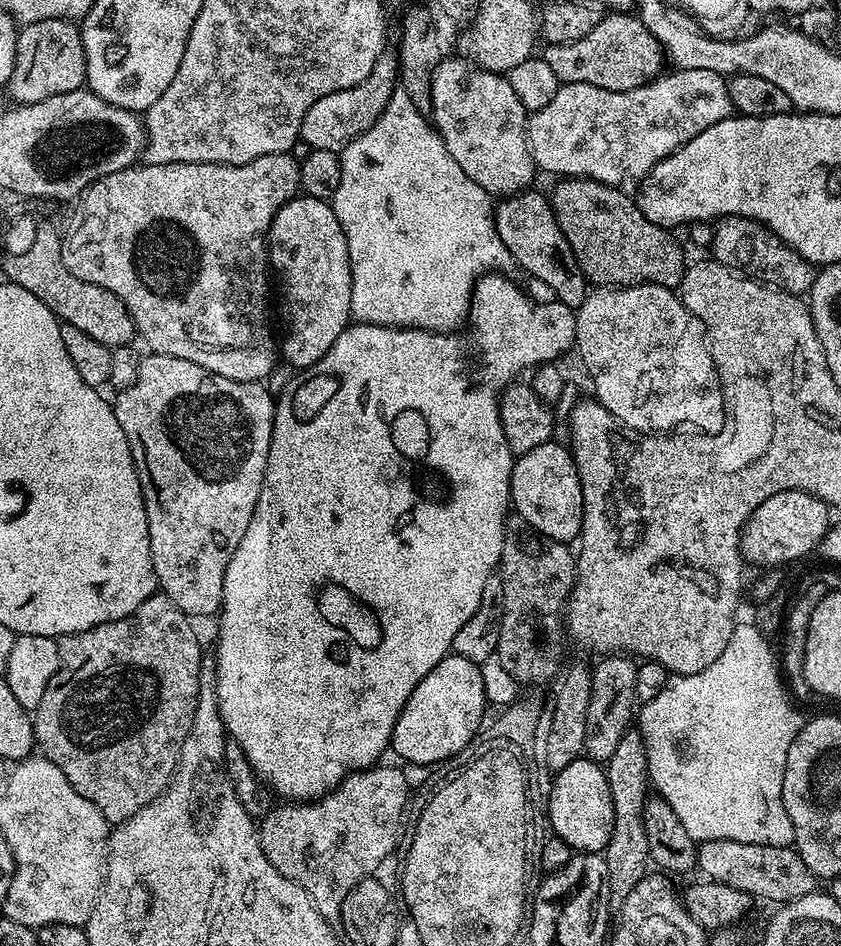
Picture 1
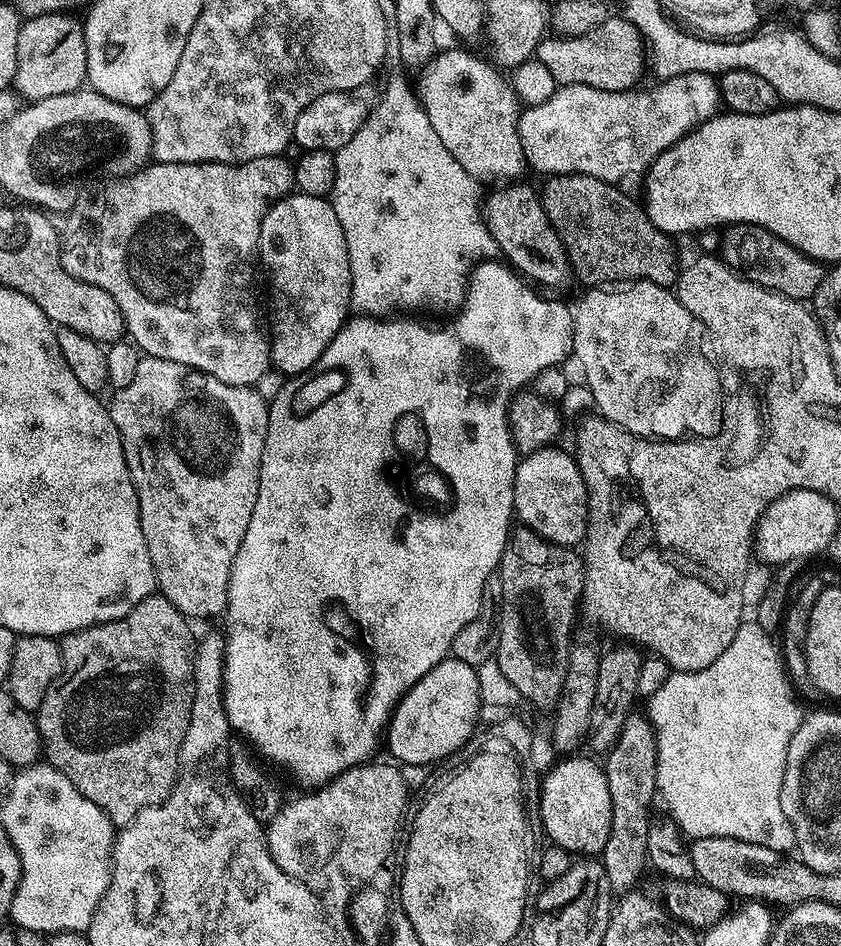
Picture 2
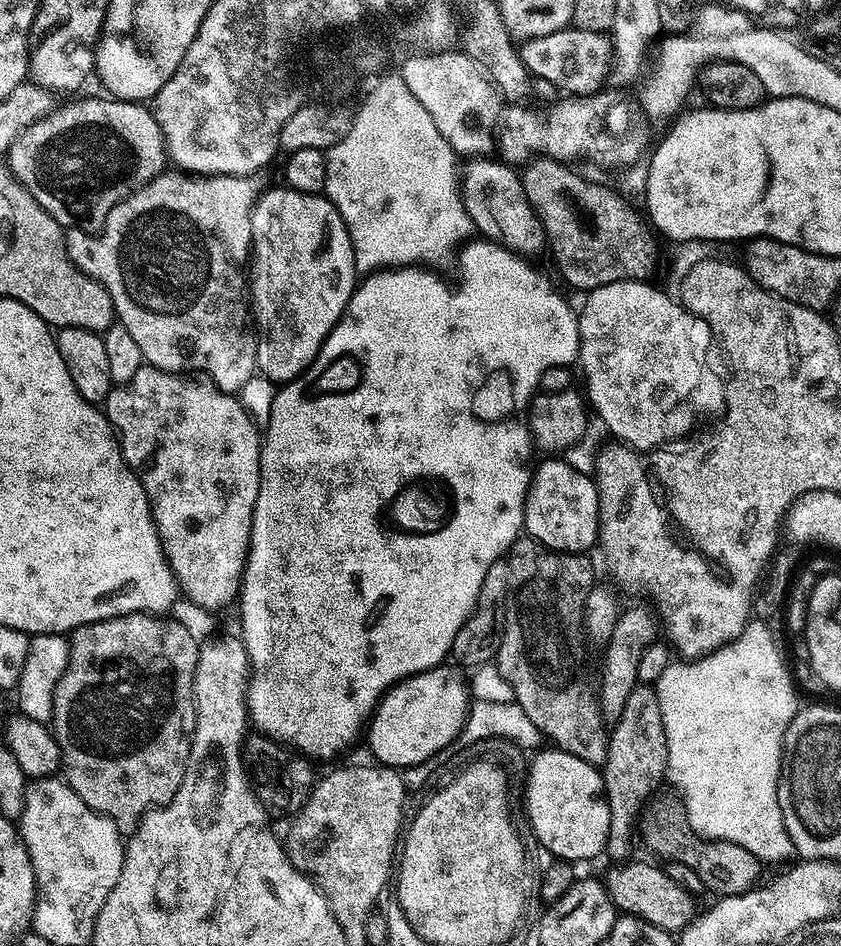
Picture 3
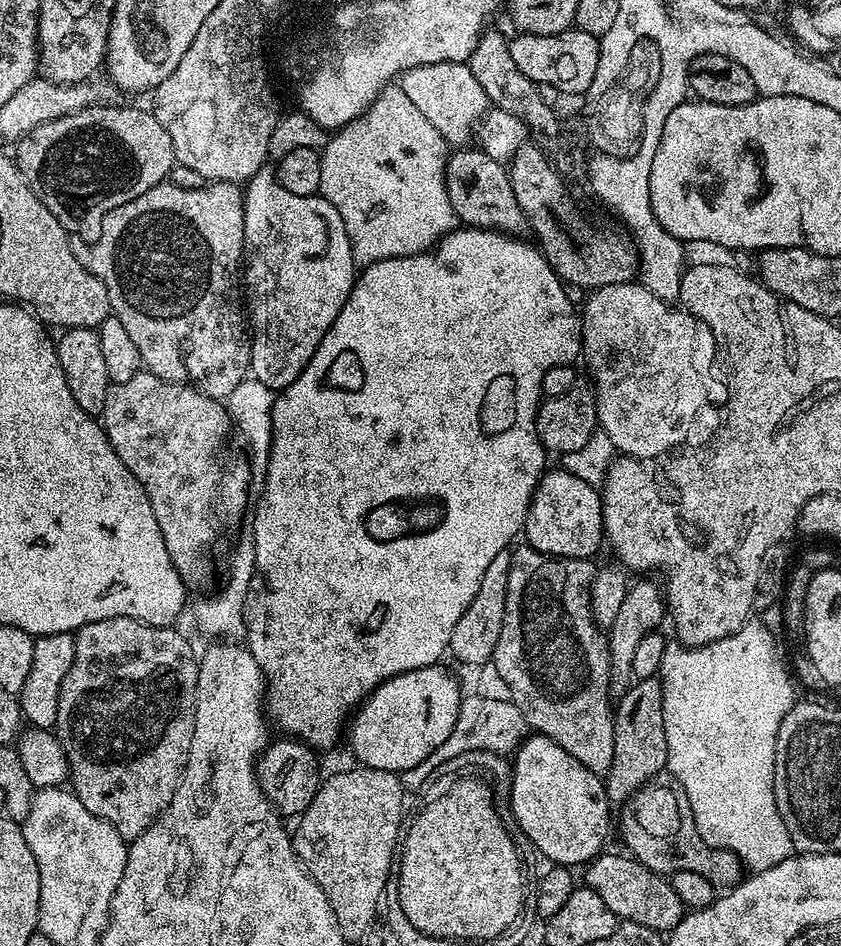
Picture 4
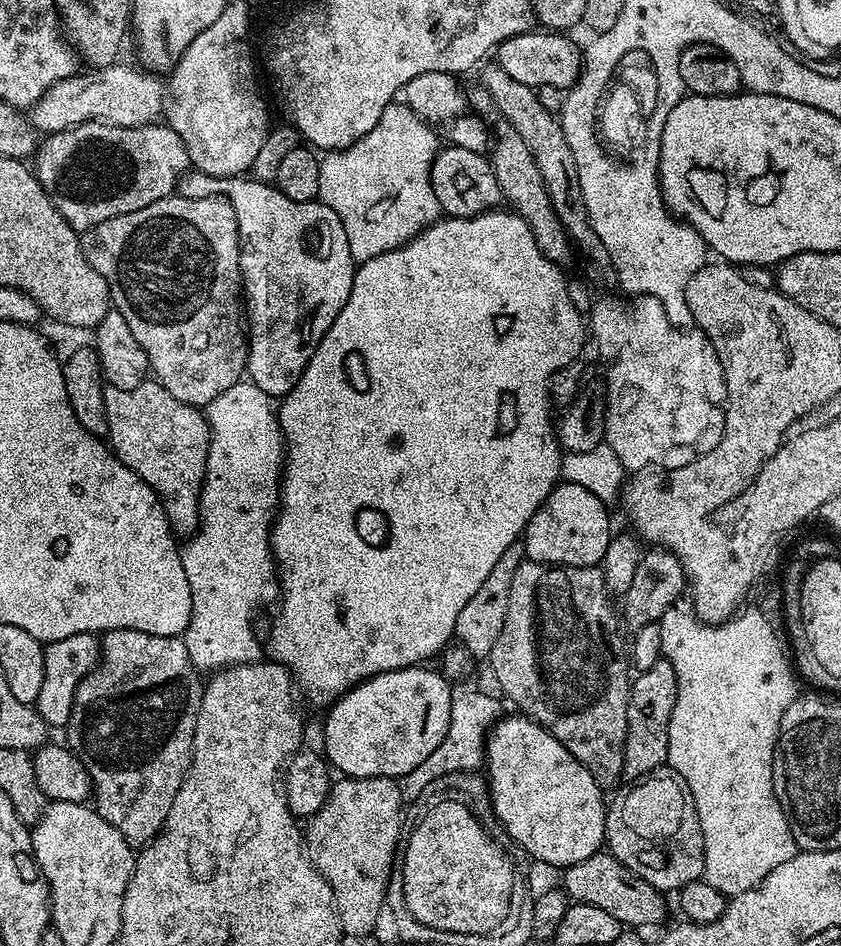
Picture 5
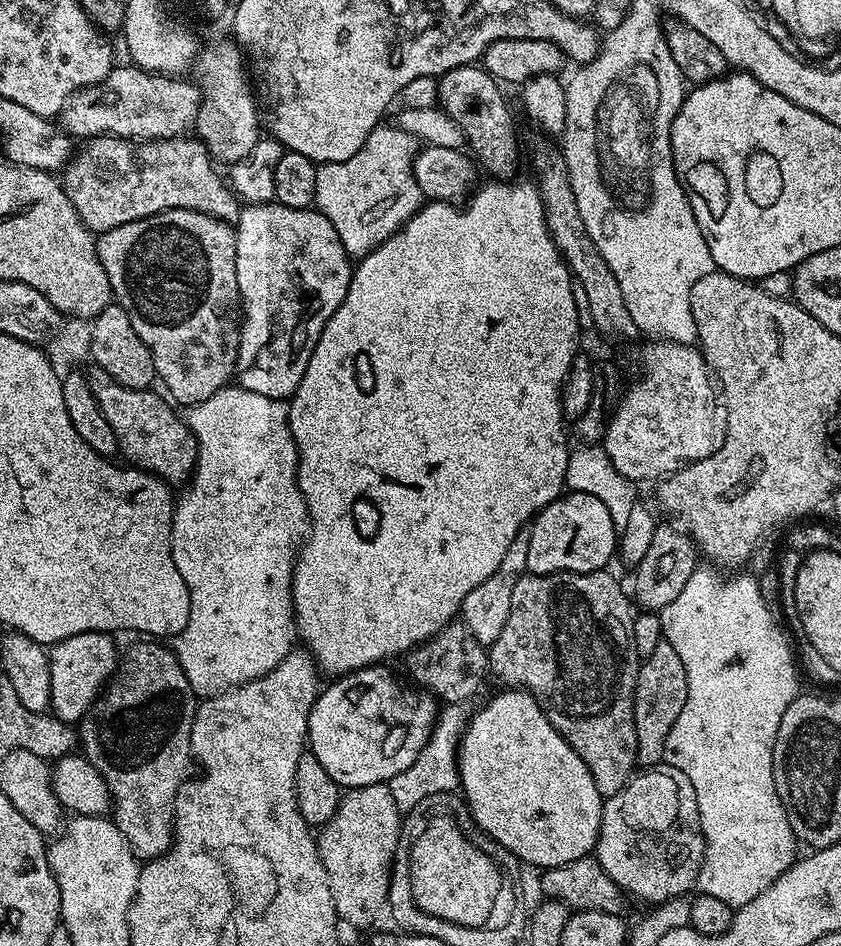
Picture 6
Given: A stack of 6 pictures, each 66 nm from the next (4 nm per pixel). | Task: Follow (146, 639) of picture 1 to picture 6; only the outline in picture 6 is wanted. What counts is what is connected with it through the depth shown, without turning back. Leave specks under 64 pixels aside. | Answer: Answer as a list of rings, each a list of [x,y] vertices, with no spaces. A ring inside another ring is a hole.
[[[144,642],[148,644],[136,644],[128,653],[119,657],[116,670],[112,674],[111,680],[104,686],[103,692],[96,698],[91,710],[84,715],[84,719],[78,725],[78,744],[82,749],[82,754],[94,766],[94,770],[98,770],[98,774],[102,774],[102,778],[106,778],[106,786],[112,795],[112,807],[110,809],[111,819],[118,826],[118,830],[122,834],[122,838],[126,838],[126,842],[130,846],[130,850],[136,855],[137,860],[147,862],[153,860],[156,856],[166,854],[172,848],[174,839],[174,805],[176,803],[176,795],[178,790],[183,786],[184,781],[189,779],[190,771],[188,767],[193,767],[194,757],[192,755],[192,723],[196,717],[198,707],[198,697],[192,691],[190,682],[186,678],[186,674],[182,670],[182,666],[178,662],[175,651],[171,647],[163,648],[160,642]]]

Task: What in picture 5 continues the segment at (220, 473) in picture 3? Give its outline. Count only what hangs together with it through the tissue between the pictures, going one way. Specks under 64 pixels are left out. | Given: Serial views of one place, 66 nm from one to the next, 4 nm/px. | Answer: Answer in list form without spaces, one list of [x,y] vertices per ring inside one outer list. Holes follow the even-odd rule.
[[[149,378],[134,390],[104,389],[104,413],[108,423],[107,443],[113,452],[138,478],[142,478],[156,491],[160,505],[168,515],[168,525],[173,533],[191,534],[200,523],[200,485],[204,482],[208,457],[208,422],[205,413],[195,404],[180,402],[155,379]]]

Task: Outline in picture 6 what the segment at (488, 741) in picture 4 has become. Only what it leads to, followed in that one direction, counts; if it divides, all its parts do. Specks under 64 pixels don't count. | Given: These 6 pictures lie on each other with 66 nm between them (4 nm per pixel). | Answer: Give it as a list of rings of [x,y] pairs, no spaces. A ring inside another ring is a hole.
[[[469,701],[462,703],[447,704],[439,711],[436,724],[432,728],[431,736],[427,740],[427,745],[419,752],[419,756],[407,770],[400,775],[387,781],[387,786],[392,792],[392,797],[396,801],[396,806],[401,813],[406,813],[426,796],[430,794],[448,794],[448,791],[459,789],[459,747],[468,723],[473,714],[473,707]],[[454,716],[454,718],[450,718]]]

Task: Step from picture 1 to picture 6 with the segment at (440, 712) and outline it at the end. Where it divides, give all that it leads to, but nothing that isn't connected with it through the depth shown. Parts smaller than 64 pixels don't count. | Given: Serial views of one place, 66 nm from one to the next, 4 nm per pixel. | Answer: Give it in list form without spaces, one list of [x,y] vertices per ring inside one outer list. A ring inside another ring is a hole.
[[[384,666],[360,668],[331,681],[328,689],[317,695],[314,706],[308,712],[307,747],[314,758],[322,762],[326,774],[334,778],[341,789],[383,784],[395,775],[402,774],[418,758],[419,752],[427,745],[432,728],[438,717],[438,701],[431,692],[415,687],[403,688],[394,677],[388,676]]]

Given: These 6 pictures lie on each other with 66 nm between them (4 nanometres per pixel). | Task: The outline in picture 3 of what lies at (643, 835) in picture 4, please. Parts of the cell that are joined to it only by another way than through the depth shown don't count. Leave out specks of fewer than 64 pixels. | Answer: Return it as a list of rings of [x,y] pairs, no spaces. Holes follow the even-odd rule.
[[[672,798],[665,808],[656,812],[656,821],[648,828],[648,844],[668,862],[676,861],[690,866],[698,878],[702,878],[705,889],[716,892],[717,897],[737,896],[757,887],[760,876],[761,861],[750,850],[725,840],[705,840],[697,836],[684,816],[684,806],[679,799]]]

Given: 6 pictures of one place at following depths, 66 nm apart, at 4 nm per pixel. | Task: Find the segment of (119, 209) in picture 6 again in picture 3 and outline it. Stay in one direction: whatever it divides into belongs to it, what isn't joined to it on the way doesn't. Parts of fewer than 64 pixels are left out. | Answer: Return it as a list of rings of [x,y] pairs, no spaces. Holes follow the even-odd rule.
[[[92,96],[89,100],[72,100],[61,108],[60,105],[53,107],[41,120],[22,130],[6,153],[8,169],[18,183],[62,226],[79,225],[83,216],[90,215],[99,206],[100,191],[107,180],[128,176],[128,180],[120,180],[116,184],[119,195],[125,197],[166,168],[164,135],[153,109],[134,100],[103,99]]]

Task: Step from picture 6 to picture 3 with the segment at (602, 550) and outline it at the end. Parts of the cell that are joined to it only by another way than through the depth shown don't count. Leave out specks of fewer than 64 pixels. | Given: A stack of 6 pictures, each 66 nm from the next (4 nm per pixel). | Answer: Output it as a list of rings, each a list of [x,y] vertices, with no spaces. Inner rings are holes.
[[[544,458],[532,472],[532,481],[528,483],[528,493],[524,499],[523,531],[546,548],[555,552],[587,553],[587,548],[595,549],[600,535],[600,519],[598,518],[598,492],[596,481],[589,473],[579,472],[562,458]]]

